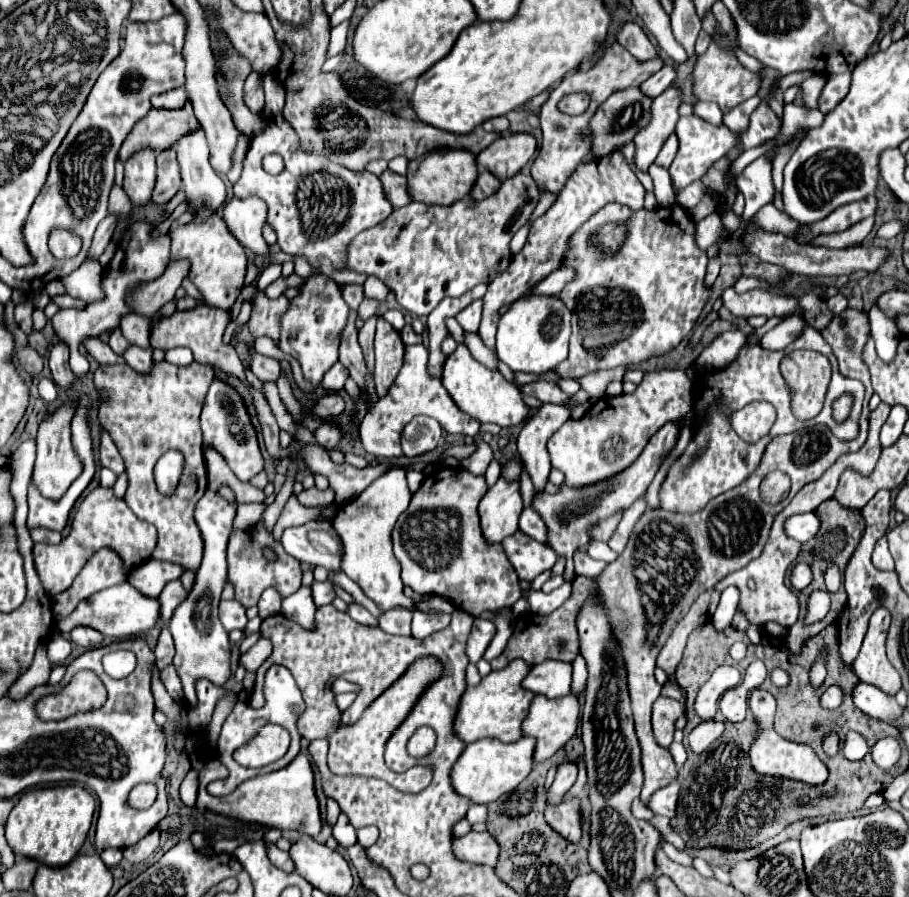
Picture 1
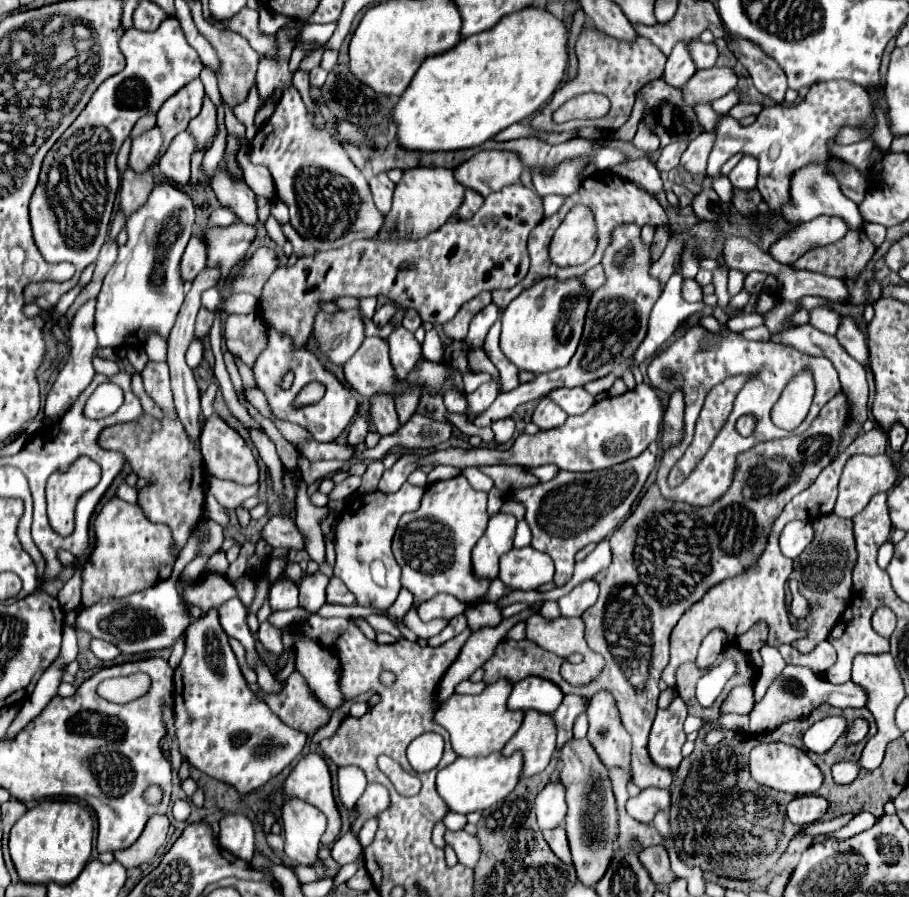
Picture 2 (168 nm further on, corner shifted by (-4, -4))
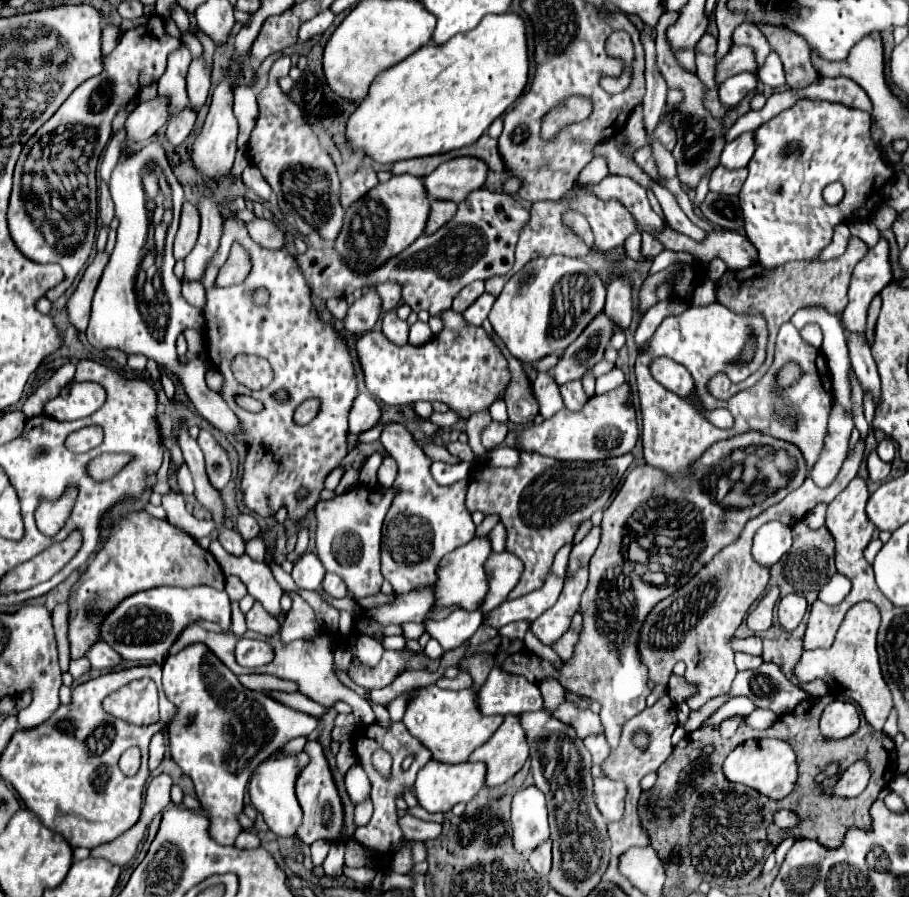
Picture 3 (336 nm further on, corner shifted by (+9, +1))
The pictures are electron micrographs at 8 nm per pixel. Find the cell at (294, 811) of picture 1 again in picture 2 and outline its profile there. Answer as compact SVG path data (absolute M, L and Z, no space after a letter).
M318 753L304 755L298 765L290 771L290 775L282 783L282 793L296 795L298 799L318 807L328 817L328 827L321 837L321 844L328 847L334 843L342 829L342 819L338 813L338 805L332 795L332 777L328 771L328 763Z

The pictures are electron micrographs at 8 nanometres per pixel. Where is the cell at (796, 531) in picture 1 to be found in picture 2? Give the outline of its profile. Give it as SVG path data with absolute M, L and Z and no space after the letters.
M804 521L788 523L780 535L782 555L788 559L796 559L806 549L806 545L812 541L812 535L814 535L814 531L812 531L810 523L804 523Z

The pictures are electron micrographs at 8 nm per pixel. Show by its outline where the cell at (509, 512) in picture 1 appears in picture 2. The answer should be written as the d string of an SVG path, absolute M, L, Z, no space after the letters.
M496 513L488 521L488 529L472 551L472 573L476 579L496 579L498 559L512 549L512 535L516 519L512 515Z

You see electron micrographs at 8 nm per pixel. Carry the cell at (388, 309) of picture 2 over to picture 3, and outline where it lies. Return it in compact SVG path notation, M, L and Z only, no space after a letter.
M385 282L377 286L377 294L381 296L381 314L393 310L399 306L401 302L401 292L399 292L399 284L395 282Z

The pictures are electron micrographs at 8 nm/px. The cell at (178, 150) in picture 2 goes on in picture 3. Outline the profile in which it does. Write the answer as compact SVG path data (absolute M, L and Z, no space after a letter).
M187 106L185 110L181 110L179 114L175 114L171 118L171 122L167 124L167 130L165 130L165 138L171 146L177 146L181 144L193 130L193 124L195 124L195 118L197 114Z

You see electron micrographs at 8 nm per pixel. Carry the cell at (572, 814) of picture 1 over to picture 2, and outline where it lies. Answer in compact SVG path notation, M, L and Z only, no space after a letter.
M556 827L556 829L552 829L552 831L542 831L542 835L544 835L546 843L550 845L552 853L554 853L564 865L568 865L568 863L570 863L570 851L568 851L568 839L566 839L566 835L564 835L564 829L562 829L562 827Z

